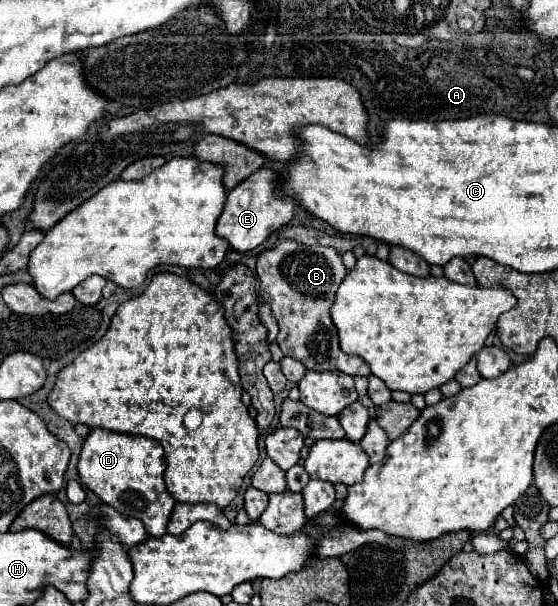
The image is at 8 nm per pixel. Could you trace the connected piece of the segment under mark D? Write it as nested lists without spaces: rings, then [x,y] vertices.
[[[94,428],[88,434],[78,462],[82,484],[98,494],[98,498],[108,506],[126,516],[142,520],[146,532],[154,538],[162,538],[166,534],[166,524],[176,504],[164,486],[164,470],[166,458],[162,444],[146,436],[120,434],[104,428]]]

